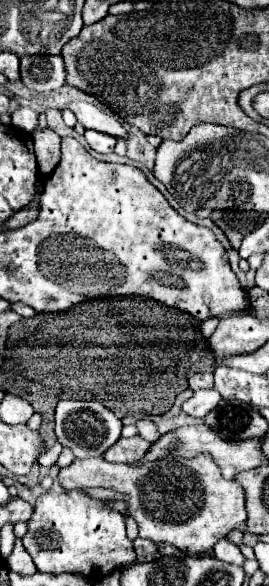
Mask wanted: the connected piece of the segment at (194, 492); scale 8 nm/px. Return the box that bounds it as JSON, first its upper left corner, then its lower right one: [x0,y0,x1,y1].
[58,454,246,556]

